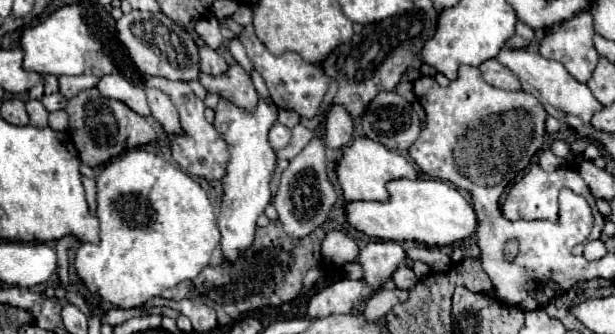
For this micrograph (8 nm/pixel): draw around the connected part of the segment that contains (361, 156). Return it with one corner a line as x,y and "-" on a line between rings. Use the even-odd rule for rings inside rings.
357,138
351,146
347,146
343,152
343,158
339,160
339,166
337,166
337,180
343,188
343,196
347,202
355,202
355,200
387,202
389,192
387,192
385,184
391,180
397,180
397,178
417,180
419,172
417,172
415,164
409,162
403,154
393,152
393,150
385,148
383,144
373,142
369,138

